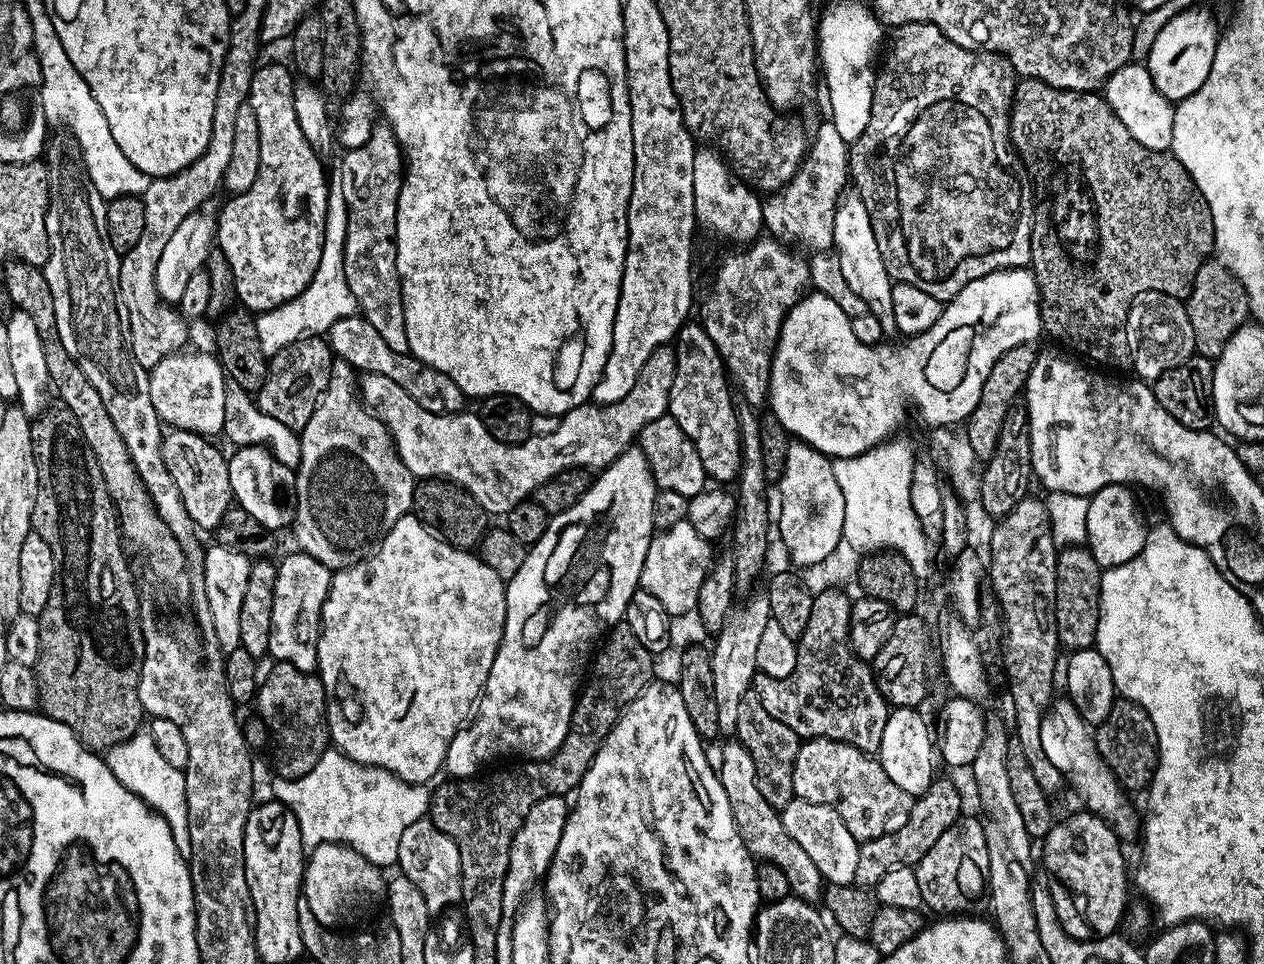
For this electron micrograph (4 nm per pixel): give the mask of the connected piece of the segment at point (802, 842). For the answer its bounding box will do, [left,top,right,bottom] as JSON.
[780,798,861,884]

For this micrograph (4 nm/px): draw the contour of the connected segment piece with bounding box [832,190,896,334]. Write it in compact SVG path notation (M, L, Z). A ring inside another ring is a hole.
M848 190L840 197L840 205L834 216L834 255L842 266L842 278L850 285L850 290L858 294L868 303L868 311L873 312L882 322L885 334L896 332L894 322L894 302L892 290L894 281L886 270L882 254L878 250L878 238L874 238L874 226L870 226L870 214L866 210L866 202L862 202L860 193Z

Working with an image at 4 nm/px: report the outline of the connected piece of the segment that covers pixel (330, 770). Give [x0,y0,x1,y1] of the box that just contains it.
[275,750,430,870]

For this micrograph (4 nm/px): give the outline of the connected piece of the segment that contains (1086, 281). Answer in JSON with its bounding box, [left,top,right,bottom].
[1008,78,1216,369]

